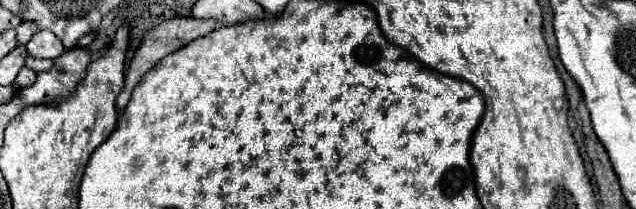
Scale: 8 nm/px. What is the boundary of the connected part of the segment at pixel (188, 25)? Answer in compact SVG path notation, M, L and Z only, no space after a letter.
M176 16L176 18L170 18L170 20L166 20L166 22L158 24L158 26L154 26L154 28L144 36L140 48L136 50L136 54L134 54L134 58L132 58L132 62L130 62L130 68L128 68L126 78L124 78L124 88L122 88L122 92L118 94L118 98L116 98L118 110L122 112L122 110L126 108L126 104L128 104L128 100L130 100L134 88L138 86L138 82L142 80L142 76L144 76L154 64L158 64L158 60L162 60L164 56L172 54L174 50L186 46L188 42L192 42L192 40L196 40L196 38L200 38L200 36L210 34L210 32L216 30L216 28L218 28L218 22L216 22L216 20L212 20L212 18L200 20L200 18L192 18L192 16Z

